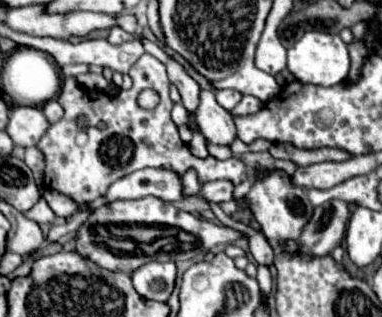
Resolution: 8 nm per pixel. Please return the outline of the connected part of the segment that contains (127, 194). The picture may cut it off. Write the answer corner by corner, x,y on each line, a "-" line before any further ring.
165,167
139,169
117,179
105,197
107,203
111,203
115,199
141,199
147,195
155,195
171,203
181,201
185,197
181,175
175,171
165,171

